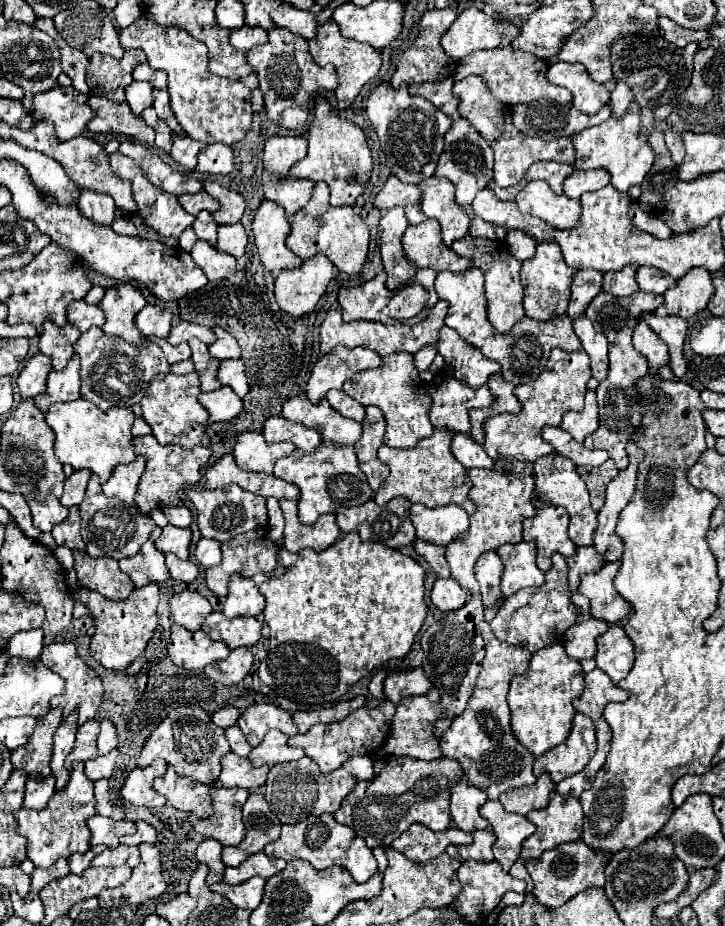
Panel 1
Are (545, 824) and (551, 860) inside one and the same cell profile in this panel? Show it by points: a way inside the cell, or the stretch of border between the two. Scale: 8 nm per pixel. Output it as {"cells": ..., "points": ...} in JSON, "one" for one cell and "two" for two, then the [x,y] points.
{"cells":"two","points":[[533,892],[534,881],[532,881],[532,877],[530,877],[526,869],[526,863],[539,859],[546,851],[555,849],[564,843],[580,839]]}

